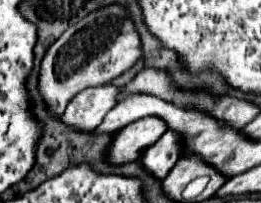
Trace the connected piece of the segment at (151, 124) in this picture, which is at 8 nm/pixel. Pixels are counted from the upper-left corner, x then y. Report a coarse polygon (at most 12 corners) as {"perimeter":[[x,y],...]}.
{"perimeter":[[142,118],[112,136],[110,164],[140,158],[166,132],[160,118]]}

